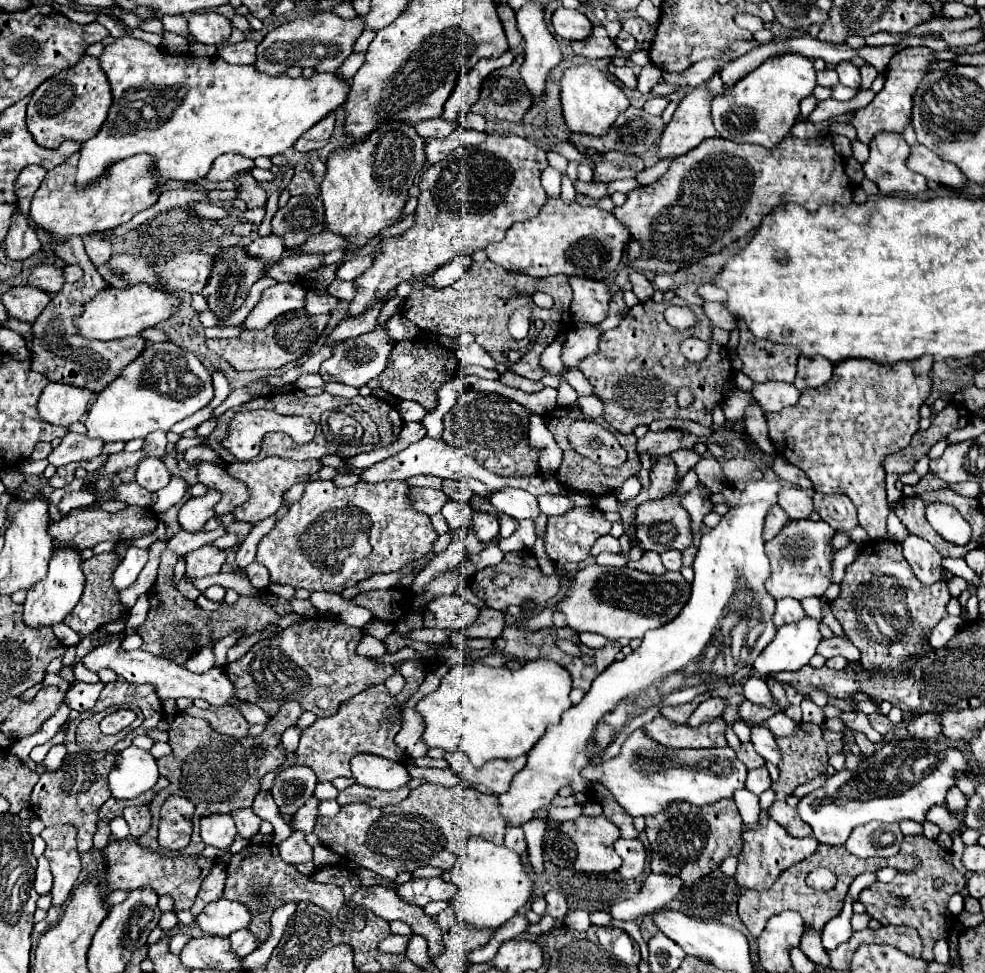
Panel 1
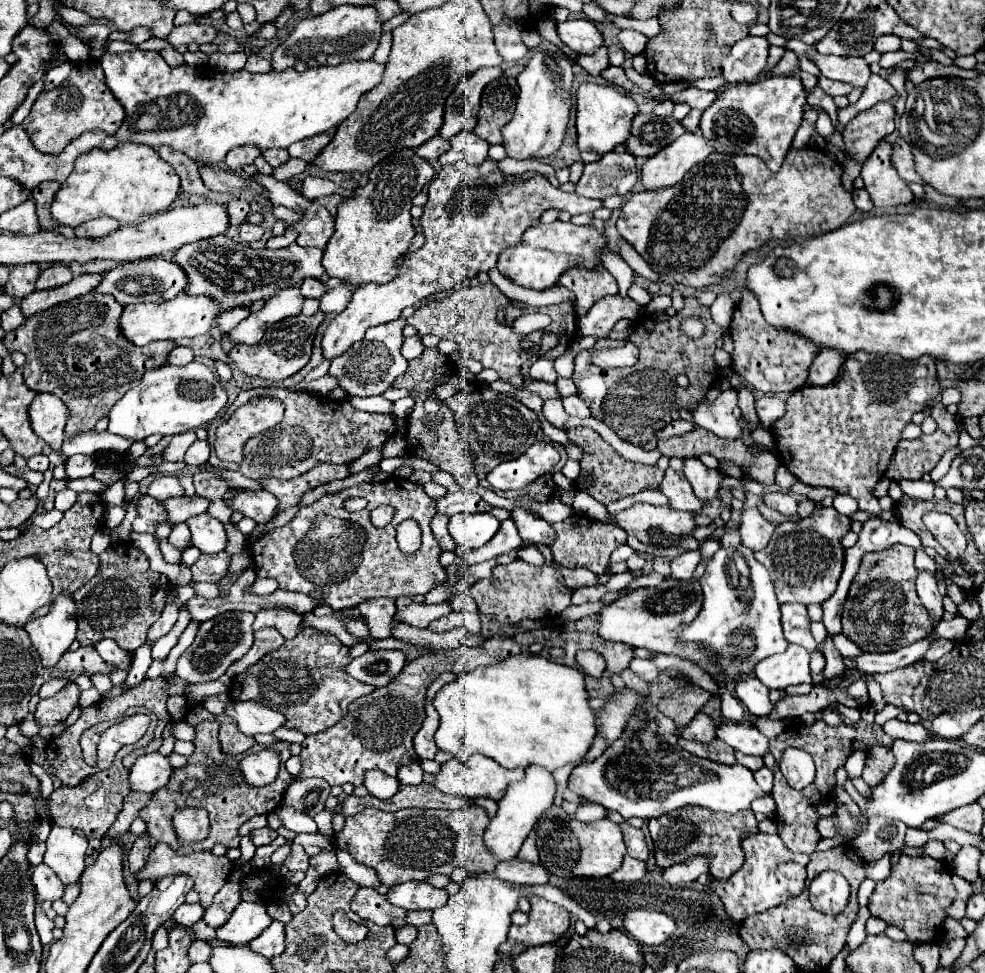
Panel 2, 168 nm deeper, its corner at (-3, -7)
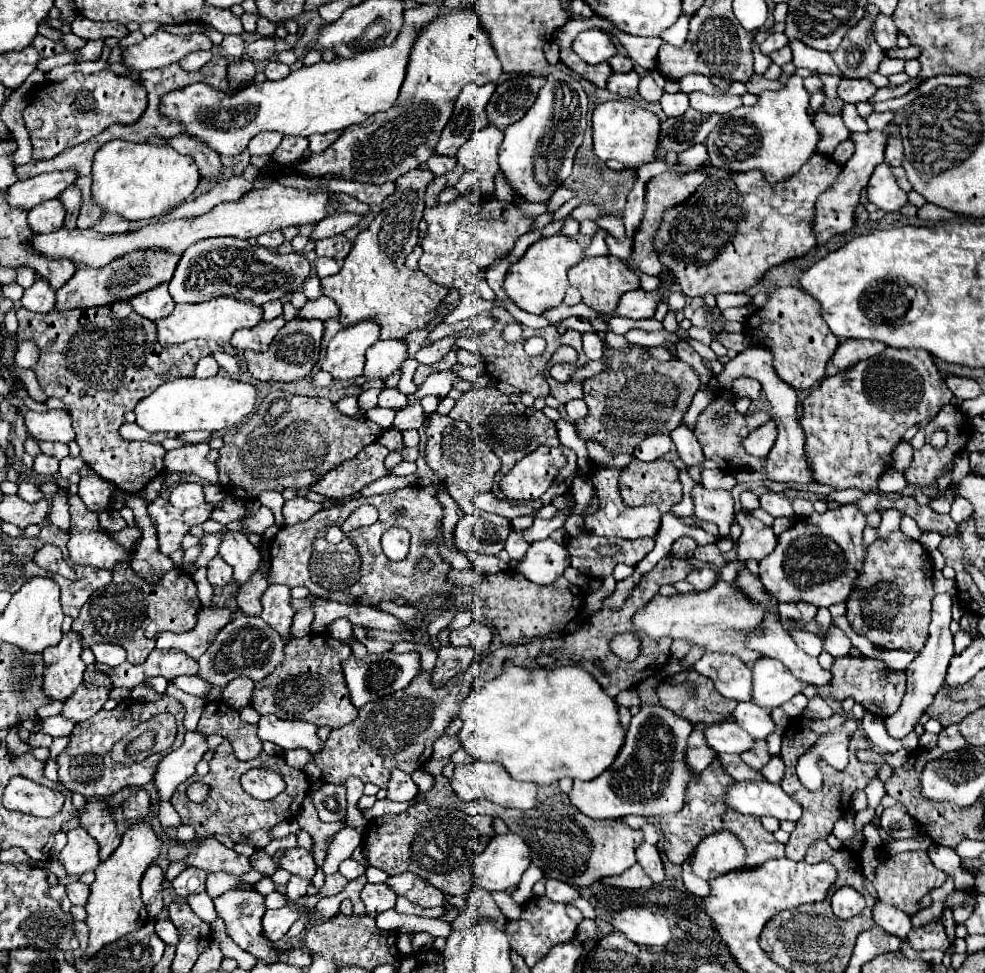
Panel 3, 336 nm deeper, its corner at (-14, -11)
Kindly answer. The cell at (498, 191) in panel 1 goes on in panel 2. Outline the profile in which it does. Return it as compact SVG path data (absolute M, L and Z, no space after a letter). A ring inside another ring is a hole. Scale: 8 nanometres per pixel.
M487 158L479 166L467 166L463 162L441 166L429 184L429 200L421 216L425 244L405 256L391 282L363 284L363 288L353 292L347 308L335 316L323 336L323 356L329 360L341 356L353 342L365 336L367 328L397 320L403 308L441 290L451 290L457 282L477 276L477 272L489 272L505 248L517 244L527 228L539 224L545 210L559 208L577 216L595 212L601 206L601 200L553 188L543 174L527 180L507 176L493 158Z

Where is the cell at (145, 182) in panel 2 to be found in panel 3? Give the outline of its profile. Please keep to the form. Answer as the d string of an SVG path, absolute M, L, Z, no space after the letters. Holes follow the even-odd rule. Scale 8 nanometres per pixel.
M112 140L94 156L92 166L94 204L106 212L116 212L126 220L152 220L180 206L198 186L200 172L190 156L178 154L170 146L130 144Z

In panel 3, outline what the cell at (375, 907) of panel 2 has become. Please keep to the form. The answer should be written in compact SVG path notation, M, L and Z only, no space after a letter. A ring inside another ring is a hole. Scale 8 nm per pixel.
M366 884L364 890L360 892L360 898L362 898L364 906L368 908L370 916L390 910L396 904L396 894L390 892L390 888L386 888L386 884Z

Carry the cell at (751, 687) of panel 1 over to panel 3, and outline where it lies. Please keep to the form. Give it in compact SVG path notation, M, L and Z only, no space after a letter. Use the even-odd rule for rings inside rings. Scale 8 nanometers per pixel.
M708 652L696 662L694 668L708 676L722 696L738 702L750 700L752 670L738 656Z

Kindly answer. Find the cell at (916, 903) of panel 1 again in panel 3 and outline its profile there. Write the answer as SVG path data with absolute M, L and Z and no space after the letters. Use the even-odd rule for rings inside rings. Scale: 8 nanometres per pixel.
M910 850L910 852L900 852L896 856L888 852L878 852L878 866L874 870L874 888L878 894L878 900L884 904L892 904L906 914L916 914L916 900L926 896L932 888L938 888L944 884L946 874L930 862L928 854L924 850Z

